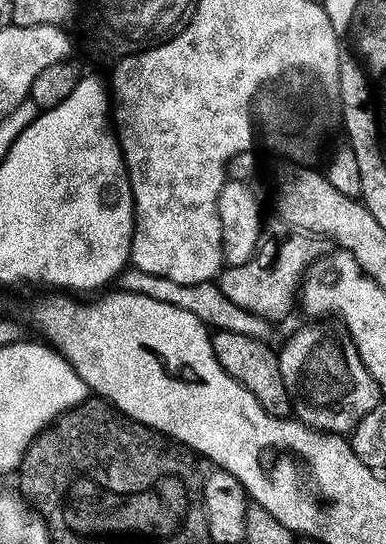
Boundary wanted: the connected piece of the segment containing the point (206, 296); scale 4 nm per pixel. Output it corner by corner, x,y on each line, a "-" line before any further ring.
130,267
121,274
121,288
127,293
148,295
148,299
160,299
160,303
172,303
172,307
180,307
180,311
192,311
196,319
200,319
211,330
236,331
240,335
249,337
269,338
271,322
265,321
258,315
244,311
244,307
236,307
232,299
228,299
218,289
217,284
205,281
204,283
172,283
172,279
164,279
160,275
148,275
144,271

